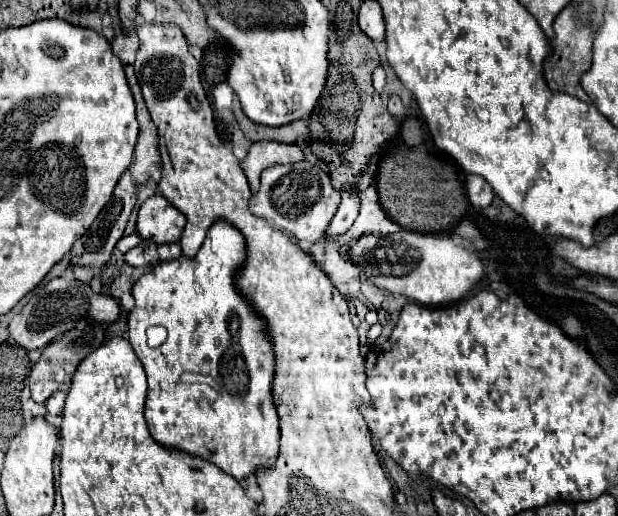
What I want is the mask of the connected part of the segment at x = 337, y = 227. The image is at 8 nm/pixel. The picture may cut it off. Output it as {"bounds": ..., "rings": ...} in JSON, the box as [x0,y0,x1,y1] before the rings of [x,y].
{"bounds":[326,187,360,235],"rings":[[[346,187],[342,189],[342,203],[326,231],[326,235],[342,235],[350,229],[350,225],[354,223],[354,219],[358,217],[360,211],[360,195],[354,187]]]}

